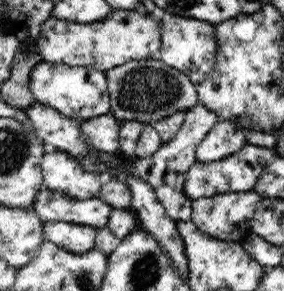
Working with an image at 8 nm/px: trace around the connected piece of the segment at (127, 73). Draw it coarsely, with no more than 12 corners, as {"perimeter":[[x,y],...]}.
{"perimeter":[[158,58],[105,71],[110,114],[154,124],[195,106],[196,85]]}

